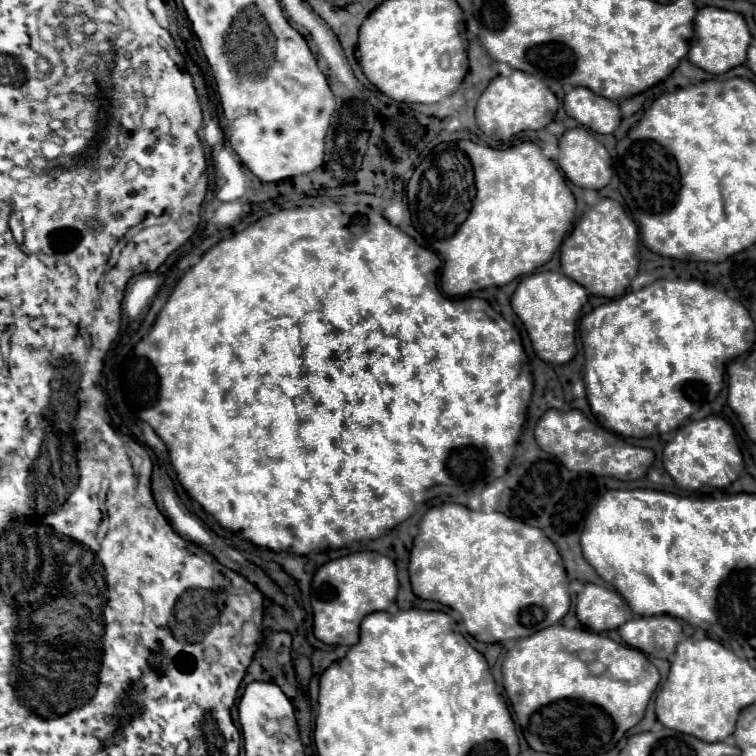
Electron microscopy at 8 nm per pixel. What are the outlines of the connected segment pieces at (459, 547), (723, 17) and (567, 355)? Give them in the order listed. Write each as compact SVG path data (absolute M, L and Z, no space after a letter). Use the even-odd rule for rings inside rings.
M452 502L430 508L420 520L418 536L414 538L414 548L410 552L408 572L412 590L418 598L450 606L462 616L466 632L488 644L524 638L542 628L554 626L570 608L566 570L556 546L540 528L508 518L502 512L474 512Z
M706 6L694 18L694 40L688 52L688 60L710 74L724 74L730 68L746 62L746 50L750 40L752 36L742 14Z
M534 272L520 280L512 296L512 308L524 322L532 346L544 362L566 364L574 358L576 324L586 300L588 300L586 290L578 282L566 278L562 272Z

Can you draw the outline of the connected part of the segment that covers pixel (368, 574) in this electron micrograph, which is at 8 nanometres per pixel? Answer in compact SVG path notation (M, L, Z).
M356 552L318 568L312 580L314 634L326 644L354 646L360 640L360 622L370 612L388 610L398 592L396 564L378 552Z

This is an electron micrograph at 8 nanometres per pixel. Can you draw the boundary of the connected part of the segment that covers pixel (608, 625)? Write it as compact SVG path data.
M586 584L584 592L578 594L576 600L576 616L586 628L606 632L628 620L628 608L618 592L596 584Z

